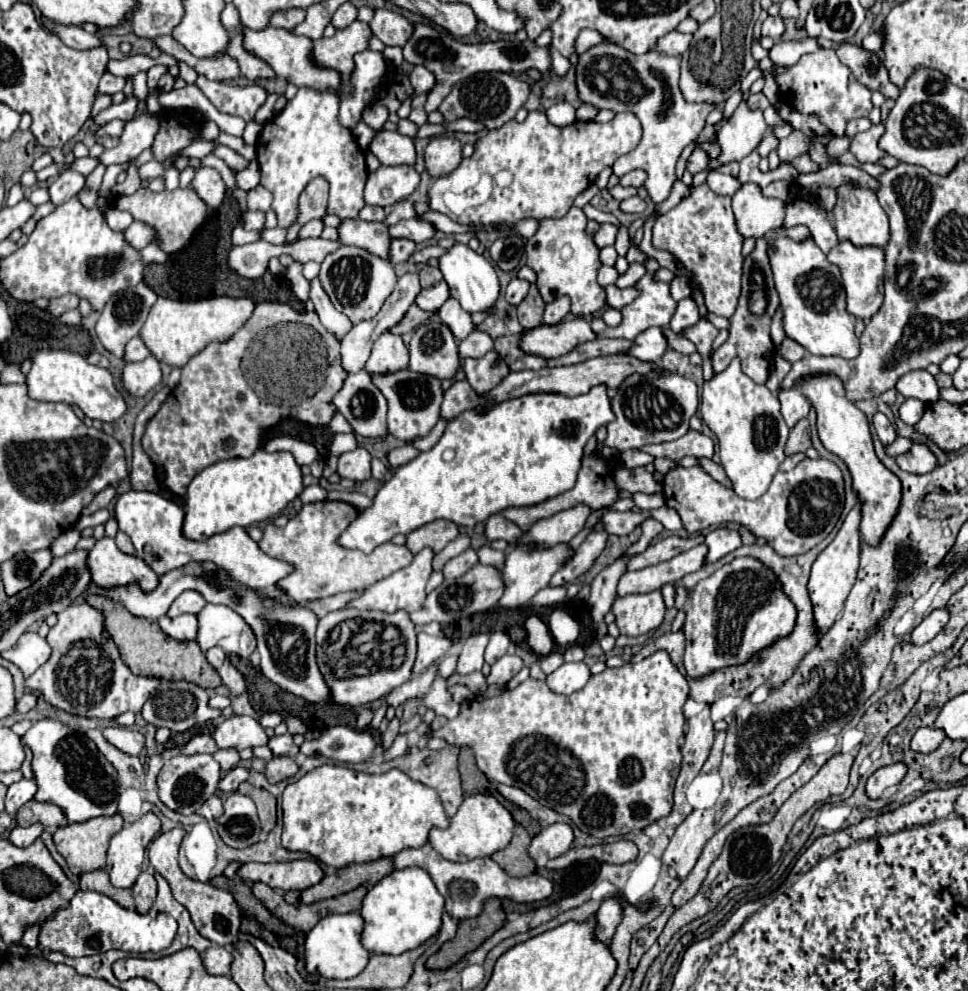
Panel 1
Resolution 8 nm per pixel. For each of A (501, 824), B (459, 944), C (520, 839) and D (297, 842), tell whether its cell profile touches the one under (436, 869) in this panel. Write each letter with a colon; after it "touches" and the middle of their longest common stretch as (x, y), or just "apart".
A: touches (453, 860)
B: touches (482, 909)
C: touches (506, 872)
D: touches (409, 848)

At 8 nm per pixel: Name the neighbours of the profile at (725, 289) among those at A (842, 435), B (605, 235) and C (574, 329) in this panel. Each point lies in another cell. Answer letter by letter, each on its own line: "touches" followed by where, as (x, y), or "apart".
A: apart
B: apart
C: apart

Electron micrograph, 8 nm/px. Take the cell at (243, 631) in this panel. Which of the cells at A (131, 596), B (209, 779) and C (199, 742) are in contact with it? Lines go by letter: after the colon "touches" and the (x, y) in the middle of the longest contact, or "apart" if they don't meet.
A: touches (240, 616)
B: apart
C: apart

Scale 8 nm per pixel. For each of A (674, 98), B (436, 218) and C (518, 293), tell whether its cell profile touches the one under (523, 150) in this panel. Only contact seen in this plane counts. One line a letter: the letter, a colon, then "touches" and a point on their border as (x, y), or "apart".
A: touches (640, 137)
B: touches (451, 218)
C: apart

